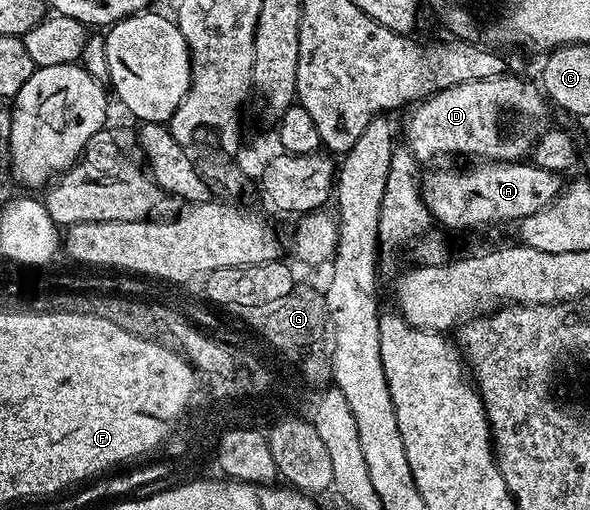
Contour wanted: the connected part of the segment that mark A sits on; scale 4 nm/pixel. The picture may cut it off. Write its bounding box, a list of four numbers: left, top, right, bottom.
[421,160,563,230]

